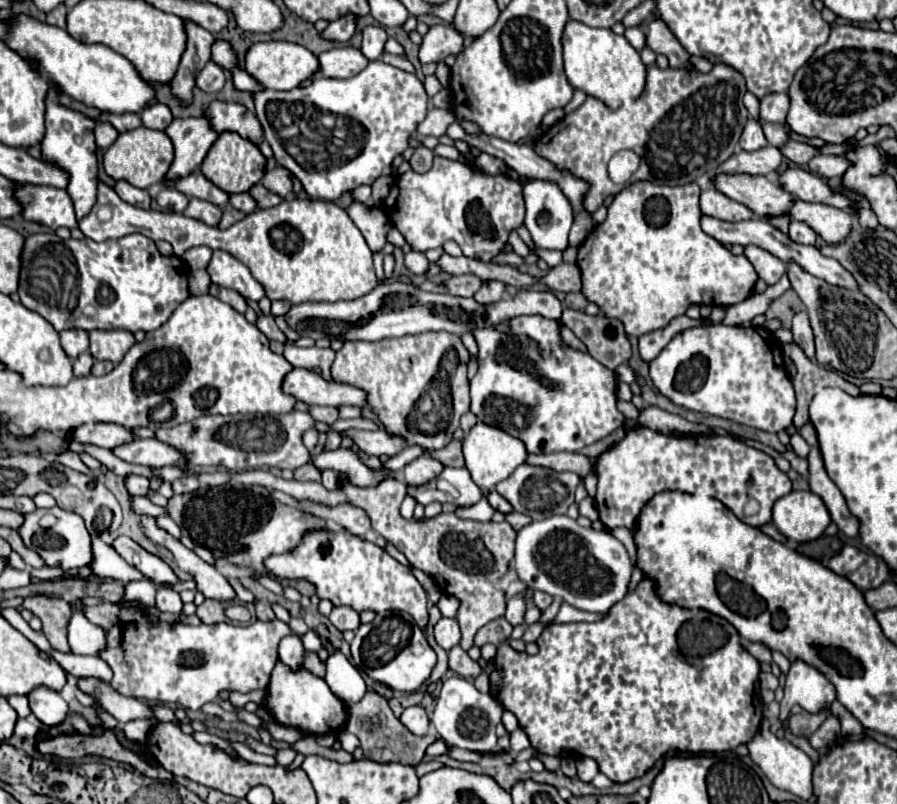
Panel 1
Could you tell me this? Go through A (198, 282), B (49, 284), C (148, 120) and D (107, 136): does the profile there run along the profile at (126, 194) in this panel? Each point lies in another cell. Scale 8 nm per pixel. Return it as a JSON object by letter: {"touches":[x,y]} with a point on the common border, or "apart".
{"A":"apart","B":"apart","C":"apart","D":"apart"}

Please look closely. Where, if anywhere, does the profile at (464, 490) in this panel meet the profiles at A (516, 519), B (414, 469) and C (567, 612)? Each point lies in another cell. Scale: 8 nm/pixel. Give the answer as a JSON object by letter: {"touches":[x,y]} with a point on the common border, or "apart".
{"A":"apart","B":{"touches":[428,481]},"C":"apart"}

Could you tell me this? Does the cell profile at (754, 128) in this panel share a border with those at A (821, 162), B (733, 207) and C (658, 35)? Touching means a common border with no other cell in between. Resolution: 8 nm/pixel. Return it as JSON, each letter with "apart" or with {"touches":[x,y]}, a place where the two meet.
{"A":"apart","B":"apart","C":"apart"}

